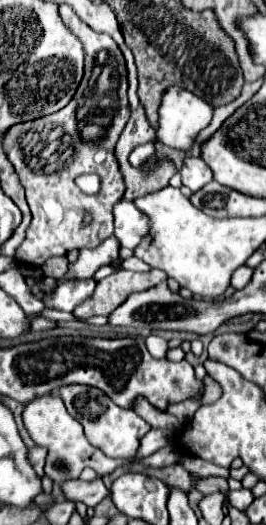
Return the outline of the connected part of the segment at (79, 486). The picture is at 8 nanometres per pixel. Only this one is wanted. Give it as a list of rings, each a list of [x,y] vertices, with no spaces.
[[[97,477],[93,481],[81,481],[81,479],[65,481],[61,489],[69,501],[83,501],[89,507],[97,505],[107,495],[107,493],[103,493],[105,491],[103,477]]]

